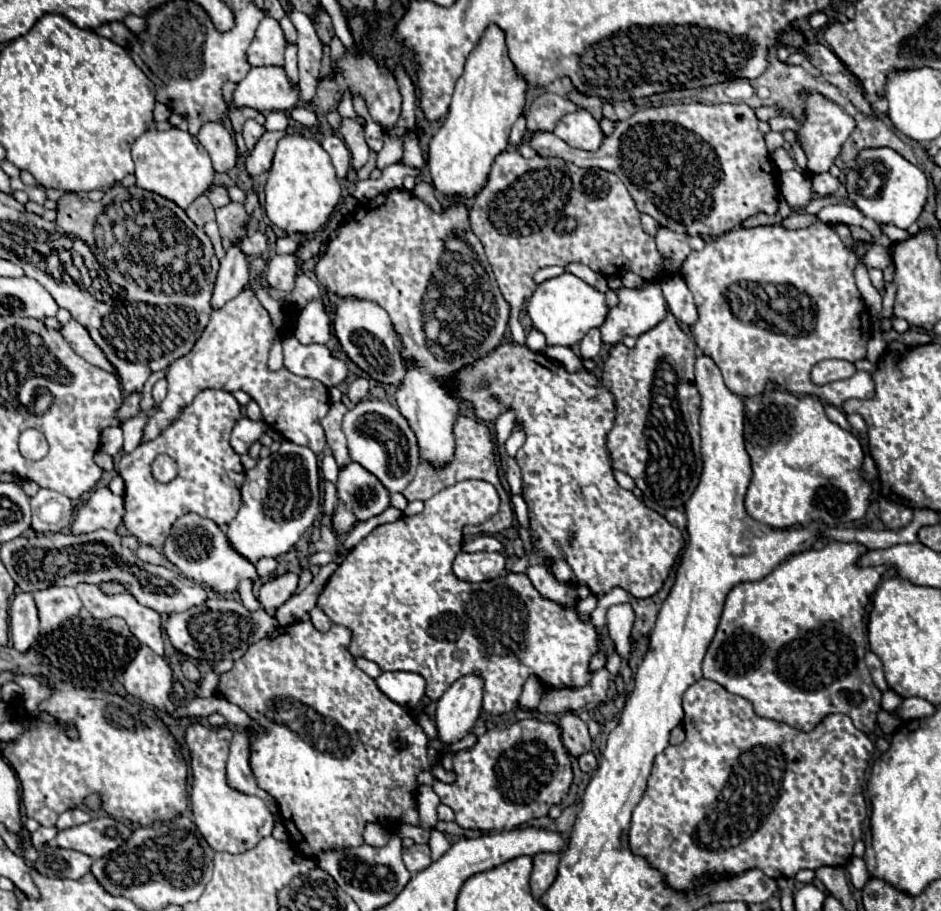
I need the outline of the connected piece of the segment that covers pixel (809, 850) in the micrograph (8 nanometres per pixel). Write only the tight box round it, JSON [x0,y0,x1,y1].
[630,679,874,891]

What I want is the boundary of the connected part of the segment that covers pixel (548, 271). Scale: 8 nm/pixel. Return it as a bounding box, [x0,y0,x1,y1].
[534,267,564,285]

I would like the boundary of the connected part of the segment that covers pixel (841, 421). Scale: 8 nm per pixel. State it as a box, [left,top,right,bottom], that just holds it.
[826,405,852,431]

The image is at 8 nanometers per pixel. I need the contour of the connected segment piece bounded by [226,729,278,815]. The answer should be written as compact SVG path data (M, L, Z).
M236 729L232 745L230 745L230 757L228 757L226 771L228 771L226 773L228 783L234 789L248 793L248 795L262 797L268 803L270 811L274 815L278 815L278 803L274 801L274 797L268 795L266 791L262 791L254 781L254 775L250 769L250 731L248 729Z

